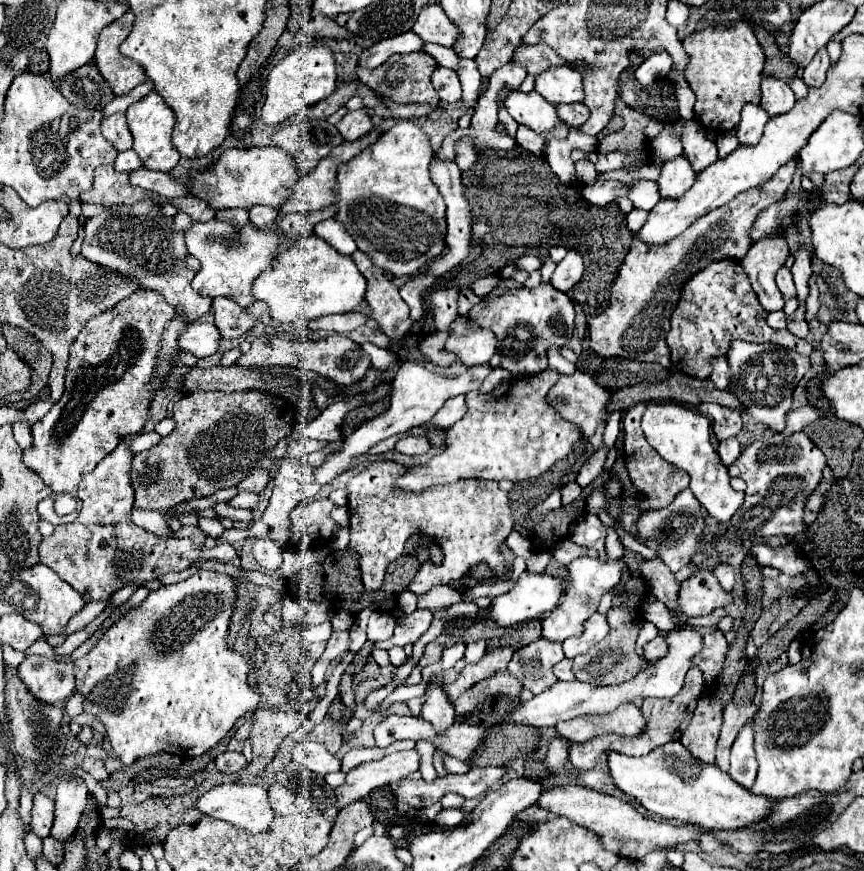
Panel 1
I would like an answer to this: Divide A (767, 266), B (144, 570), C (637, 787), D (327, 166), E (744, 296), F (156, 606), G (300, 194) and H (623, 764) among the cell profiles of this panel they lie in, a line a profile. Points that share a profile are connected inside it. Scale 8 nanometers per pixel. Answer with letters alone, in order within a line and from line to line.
A
B
C H
D G
E
F

